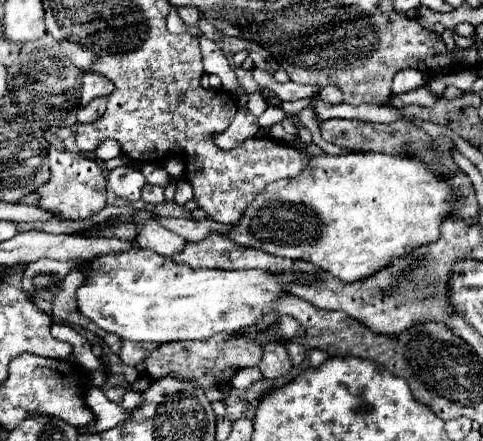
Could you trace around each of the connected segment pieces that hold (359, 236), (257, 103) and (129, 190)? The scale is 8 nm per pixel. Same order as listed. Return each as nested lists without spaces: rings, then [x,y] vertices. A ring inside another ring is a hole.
[[[372,152],[342,156],[320,154],[308,158],[310,162],[298,176],[270,182],[264,192],[256,194],[240,222],[228,232],[228,238],[268,254],[312,262],[340,282],[356,282],[372,276],[378,268],[384,268],[394,256],[404,256],[414,252],[420,244],[434,242],[440,234],[440,222],[450,216],[452,188],[448,188],[444,180],[436,180],[436,176],[432,176],[416,158]]]
[[[254,93],[249,96],[247,108],[254,116],[260,117],[260,115],[268,108],[268,103],[260,93]]]
[[[114,168],[108,174],[108,188],[114,190],[120,198],[133,203],[141,199],[141,193],[146,184],[145,177],[136,168]],[[139,183],[139,184],[130,184]]]

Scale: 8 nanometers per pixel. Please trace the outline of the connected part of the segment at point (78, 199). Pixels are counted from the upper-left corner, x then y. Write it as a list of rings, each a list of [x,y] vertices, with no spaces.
[[[58,148],[48,150],[52,178],[36,192],[40,194],[40,206],[58,214],[58,218],[86,220],[106,206],[106,178],[96,160],[90,160],[78,152],[62,152]]]

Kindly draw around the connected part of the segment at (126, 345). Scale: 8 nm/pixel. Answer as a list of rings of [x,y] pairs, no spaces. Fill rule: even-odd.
[[[128,340],[122,342],[122,348],[118,352],[118,358],[124,362],[124,364],[130,364],[130,366],[136,366],[138,362],[144,360],[144,356],[152,350],[152,344],[132,344]]]

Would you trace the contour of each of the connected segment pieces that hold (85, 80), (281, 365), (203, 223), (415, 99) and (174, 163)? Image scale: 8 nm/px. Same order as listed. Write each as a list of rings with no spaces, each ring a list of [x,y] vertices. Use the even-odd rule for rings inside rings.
[[[82,74],[82,106],[86,106],[90,100],[112,94],[112,82],[106,76],[100,74]]]
[[[268,342],[264,346],[264,354],[262,354],[258,368],[262,370],[264,378],[272,380],[272,378],[280,378],[280,376],[288,374],[292,368],[292,362],[290,362],[290,356],[282,344]]]
[[[156,216],[156,220],[172,230],[174,234],[184,236],[188,242],[200,242],[204,240],[210,232],[228,232],[228,224],[220,224],[214,220],[192,220],[192,218],[164,218],[164,216]]]
[[[428,86],[424,88],[418,88],[418,90],[412,90],[412,92],[406,92],[406,94],[400,94],[400,96],[394,96],[392,100],[392,106],[394,108],[404,108],[404,106],[428,106],[428,104],[434,104],[434,96],[430,94]]]
[[[168,158],[168,160],[164,162],[164,170],[166,170],[170,176],[180,178],[180,176],[184,174],[184,160],[180,160],[180,158]]]

